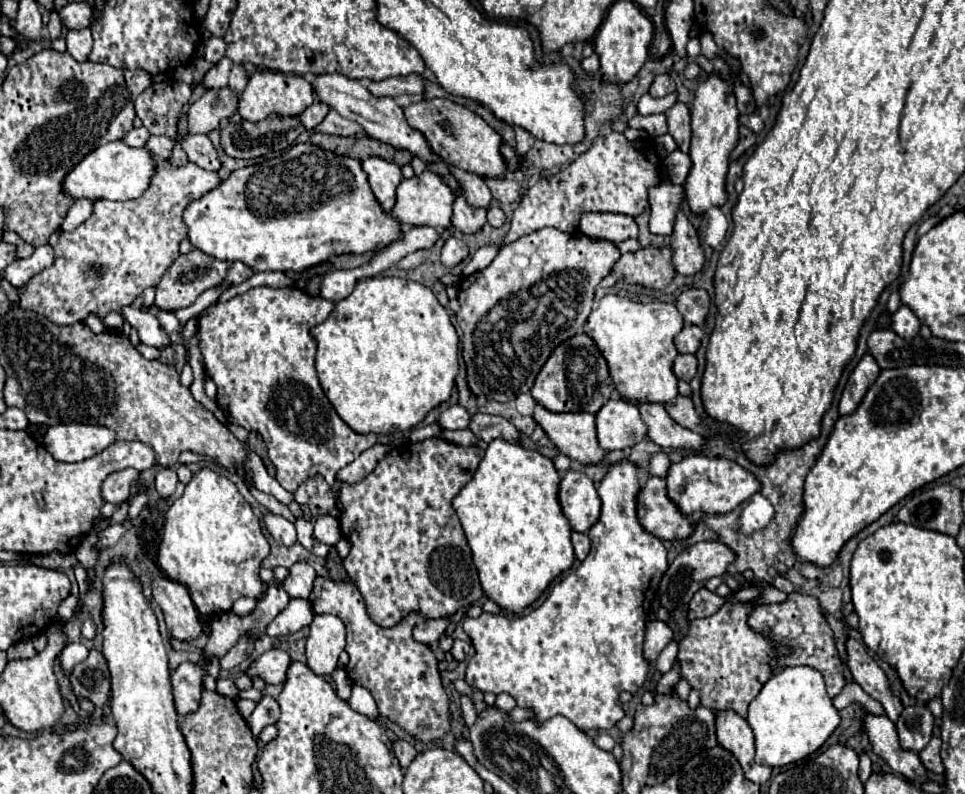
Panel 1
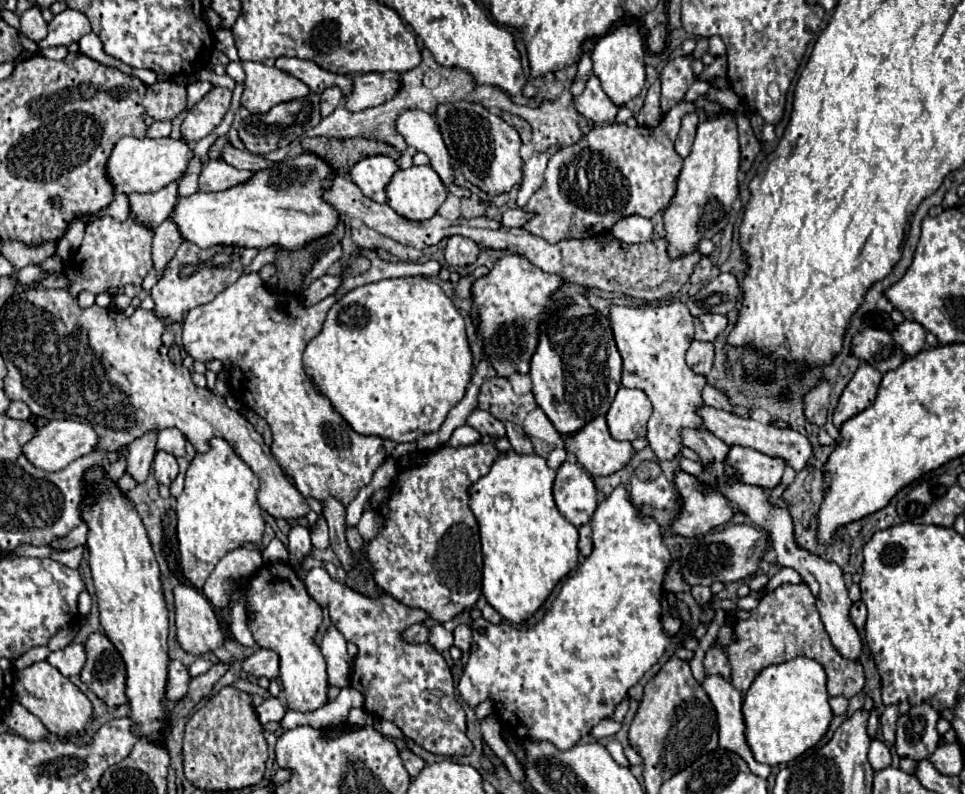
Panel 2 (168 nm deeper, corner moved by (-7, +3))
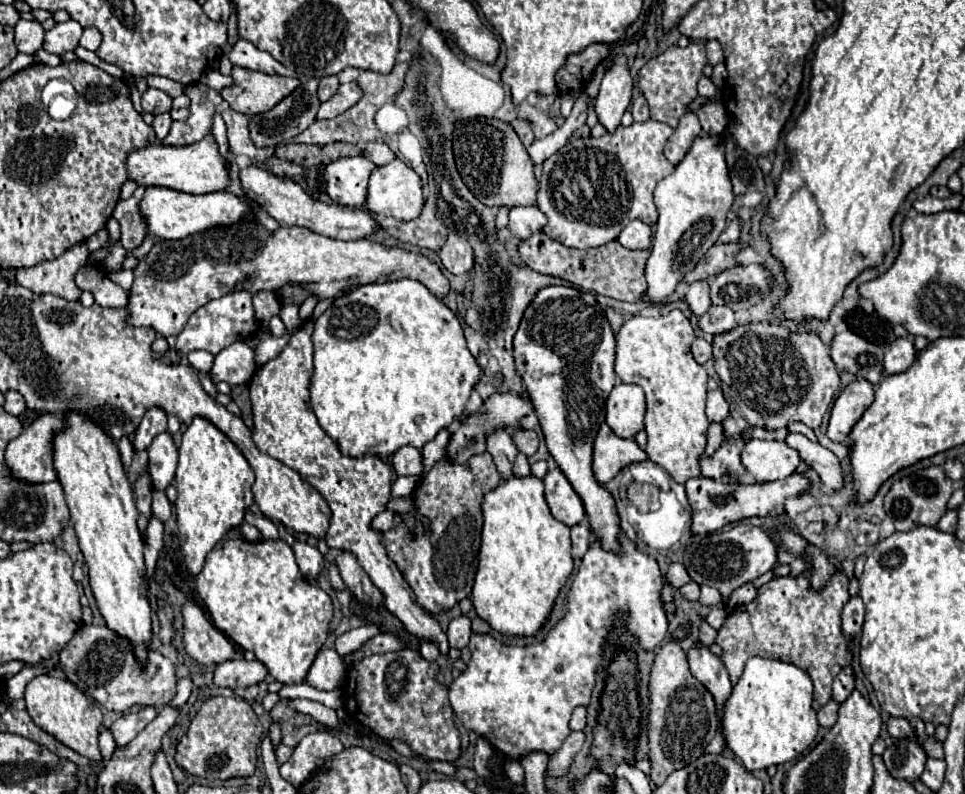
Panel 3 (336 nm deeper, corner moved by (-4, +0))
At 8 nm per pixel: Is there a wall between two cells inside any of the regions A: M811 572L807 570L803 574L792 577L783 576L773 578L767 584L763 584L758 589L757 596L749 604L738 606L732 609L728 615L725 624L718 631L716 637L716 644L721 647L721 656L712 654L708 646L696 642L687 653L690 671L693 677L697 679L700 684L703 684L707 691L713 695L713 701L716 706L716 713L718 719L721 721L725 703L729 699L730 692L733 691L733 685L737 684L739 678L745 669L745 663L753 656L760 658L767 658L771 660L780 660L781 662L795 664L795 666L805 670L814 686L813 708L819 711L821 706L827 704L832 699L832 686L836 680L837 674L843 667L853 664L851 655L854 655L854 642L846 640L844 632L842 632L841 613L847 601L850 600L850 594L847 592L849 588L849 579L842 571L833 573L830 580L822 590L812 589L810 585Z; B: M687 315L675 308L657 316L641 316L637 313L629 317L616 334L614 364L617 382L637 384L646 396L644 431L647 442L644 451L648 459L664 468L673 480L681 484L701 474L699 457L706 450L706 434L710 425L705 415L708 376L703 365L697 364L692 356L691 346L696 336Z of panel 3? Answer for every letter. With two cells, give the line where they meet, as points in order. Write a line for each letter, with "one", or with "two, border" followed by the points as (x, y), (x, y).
A: two, border (719, 657), (726, 671), (732, 685)
B: one

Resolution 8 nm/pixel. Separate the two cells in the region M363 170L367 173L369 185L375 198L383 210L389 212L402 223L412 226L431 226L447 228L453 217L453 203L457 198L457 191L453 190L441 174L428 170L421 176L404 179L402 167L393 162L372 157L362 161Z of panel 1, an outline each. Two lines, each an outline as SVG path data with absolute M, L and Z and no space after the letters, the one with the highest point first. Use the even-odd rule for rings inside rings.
M379 157L363 160L362 166L375 198L383 206L383 210L390 213L397 200L397 188L404 179L402 167Z
M428 170L421 176L403 179L396 191L397 200L391 214L402 223L412 226L431 226L447 228L453 217L453 203L457 198L457 191L453 190L441 174Z

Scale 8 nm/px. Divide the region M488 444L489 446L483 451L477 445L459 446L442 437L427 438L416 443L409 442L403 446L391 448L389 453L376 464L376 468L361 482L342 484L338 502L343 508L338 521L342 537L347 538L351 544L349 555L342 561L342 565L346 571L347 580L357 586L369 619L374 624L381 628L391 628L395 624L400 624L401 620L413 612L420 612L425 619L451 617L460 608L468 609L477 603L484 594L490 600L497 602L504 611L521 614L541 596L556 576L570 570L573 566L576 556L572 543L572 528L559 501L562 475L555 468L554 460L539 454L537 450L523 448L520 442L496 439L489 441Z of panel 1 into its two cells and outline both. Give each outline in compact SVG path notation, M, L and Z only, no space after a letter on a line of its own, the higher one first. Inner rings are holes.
M442 437L427 438L391 448L361 482L342 484L338 502L343 508L338 521L342 537L351 544L342 565L347 580L357 586L374 624L391 628L413 612L420 612L425 619L451 617L484 595L461 521L452 506L452 500L471 480L483 456L484 451L477 445L459 446Z
M489 441L481 462L459 495L452 500L490 600L508 613L521 614L554 578L575 562L572 528L559 501L562 475L551 457L523 448L520 442Z

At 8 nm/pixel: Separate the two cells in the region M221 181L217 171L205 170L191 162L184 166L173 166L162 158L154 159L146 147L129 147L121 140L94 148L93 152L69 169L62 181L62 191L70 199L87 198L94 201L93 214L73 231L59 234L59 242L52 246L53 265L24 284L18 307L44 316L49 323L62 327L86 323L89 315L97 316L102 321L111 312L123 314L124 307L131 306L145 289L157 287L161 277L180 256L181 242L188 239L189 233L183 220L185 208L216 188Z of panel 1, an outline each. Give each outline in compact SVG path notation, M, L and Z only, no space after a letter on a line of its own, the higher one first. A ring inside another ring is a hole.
M115 140L94 148L93 152L73 165L63 177L62 191L74 201L82 198L131 201L142 196L149 187L154 171L155 159L146 147L133 148Z
M162 158L155 159L153 177L142 196L131 201L96 200L93 214L85 222L77 225L73 231L59 234L59 242L52 246L53 265L38 272L24 284L18 307L44 316L49 323L62 327L86 323L89 315L97 316L102 321L111 312L123 314L124 307L131 306L145 289L157 287L161 277L180 256L181 242L188 239L189 233L183 220L185 208L216 188L221 181L217 171L205 170L197 164L188 162L184 166L173 166Z

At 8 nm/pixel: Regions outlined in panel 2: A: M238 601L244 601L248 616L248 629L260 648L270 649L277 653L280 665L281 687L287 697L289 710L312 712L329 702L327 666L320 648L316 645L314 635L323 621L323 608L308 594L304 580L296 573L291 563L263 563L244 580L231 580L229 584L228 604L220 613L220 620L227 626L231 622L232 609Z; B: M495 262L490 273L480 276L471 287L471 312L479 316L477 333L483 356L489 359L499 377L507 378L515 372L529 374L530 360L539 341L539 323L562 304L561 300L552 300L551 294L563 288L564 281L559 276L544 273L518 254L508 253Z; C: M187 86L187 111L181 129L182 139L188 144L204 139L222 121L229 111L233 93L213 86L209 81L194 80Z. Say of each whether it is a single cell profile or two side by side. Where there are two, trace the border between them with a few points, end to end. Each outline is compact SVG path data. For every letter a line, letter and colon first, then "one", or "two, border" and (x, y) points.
A: one
B: one
C: two, border (212, 85), (200, 99), (187, 110)

